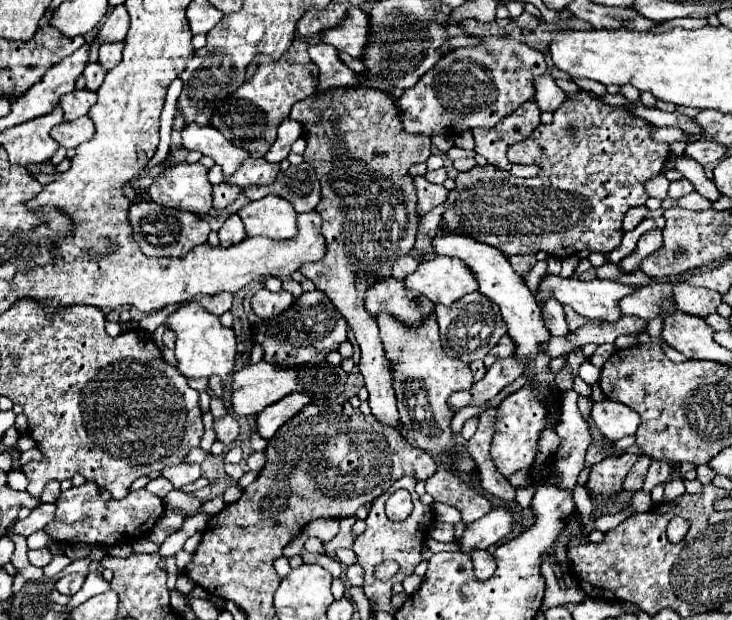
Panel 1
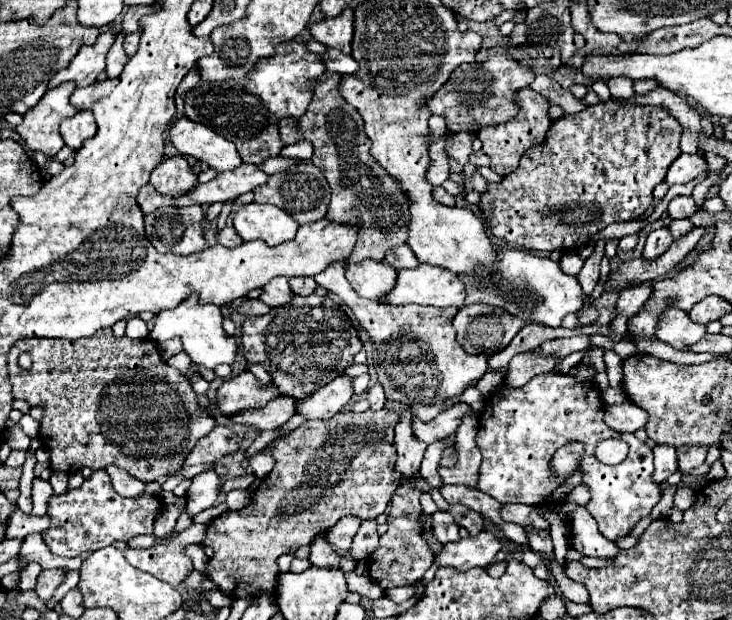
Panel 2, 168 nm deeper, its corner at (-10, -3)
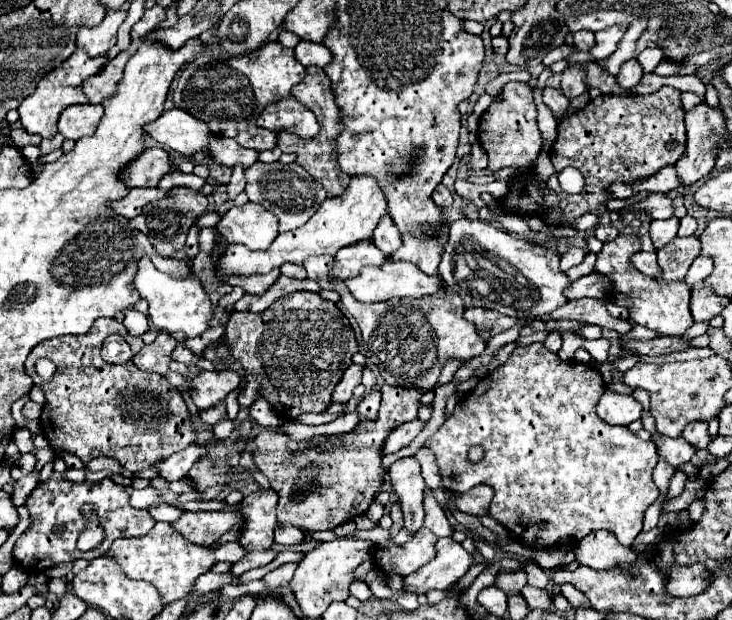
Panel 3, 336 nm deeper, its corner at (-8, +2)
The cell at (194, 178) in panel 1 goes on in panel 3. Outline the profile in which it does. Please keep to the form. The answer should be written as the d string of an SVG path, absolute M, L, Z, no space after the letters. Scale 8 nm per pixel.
M149 147L121 175L129 187L155 187L171 169L171 157L159 147Z

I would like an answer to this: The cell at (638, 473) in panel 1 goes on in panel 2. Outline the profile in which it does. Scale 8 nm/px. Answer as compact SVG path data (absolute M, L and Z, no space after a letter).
M657 444L653 446L653 454L655 454L655 472L653 472L653 480L657 484L665 482L673 472L677 472L677 454L675 454L675 446L667 446L667 444Z

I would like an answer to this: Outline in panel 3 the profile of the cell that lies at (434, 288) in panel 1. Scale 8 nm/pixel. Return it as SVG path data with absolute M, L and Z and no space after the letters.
M385 261L385 265L381 267L369 267L363 269L357 277L345 281L351 295L357 301L363 303L375 303L375 301L387 301L393 297L413 297L413 299L421 299L425 295L433 295L437 293L437 289L441 287L441 277L439 275L425 275L417 265L409 263L409 261Z

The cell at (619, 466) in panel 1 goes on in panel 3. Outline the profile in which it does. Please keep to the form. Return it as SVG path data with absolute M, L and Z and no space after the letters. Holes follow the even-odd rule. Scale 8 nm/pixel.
M533 343L529 347L515 349L503 365L499 365L495 371L485 375L479 381L479 385L465 395L463 403L455 407L455 413L445 417L445 423L441 425L441 429L433 437L429 437L425 441L425 447L429 447L435 453L435 457L437 457L437 465L441 469L441 479L443 479L441 487L447 489L447 491L453 491L453 493L465 493L465 491L469 491L469 489L473 489L475 485L481 485L481 483L493 487L495 497L493 497L489 515L497 523L501 523L507 531L511 531L515 537L521 537L519 541L523 541L523 543L527 543L531 547L553 547L561 537L567 537L567 535L571 535L573 541L577 541L577 539L581 539L581 537L585 537L589 533L585 529L607 529L607 531L611 531L619 539L621 545L629 547L633 543L633 539L641 533L643 513L647 511L647 507L659 495L659 491L657 491L657 487L655 487L655 483L651 479L651 473L653 473L653 469L657 465L657 451L655 451L653 441L643 441L635 433L631 433L627 427L609 425L609 423L605 423L603 419L597 417L595 407L597 407L597 403L599 403L603 393L605 393L605 381L603 381L601 373L595 367L583 365L583 363L561 363L557 359L557 355L551 353L543 343ZM605 441L611 441L611 447L607 447ZM475 445L483 447L483 451L485 451L483 459L477 461L477 463L469 461L469 457L467 457L469 449L475 447ZM539 521L545 521L543 529L535 527Z

